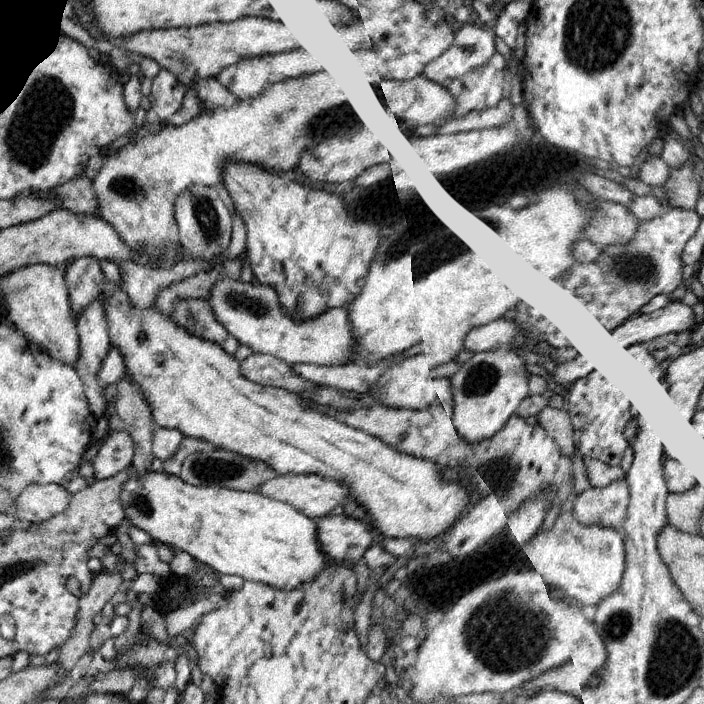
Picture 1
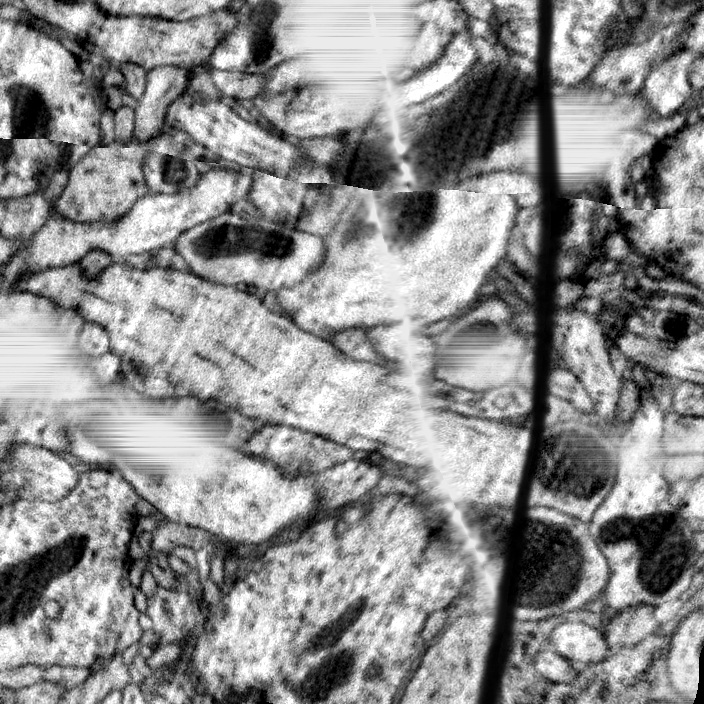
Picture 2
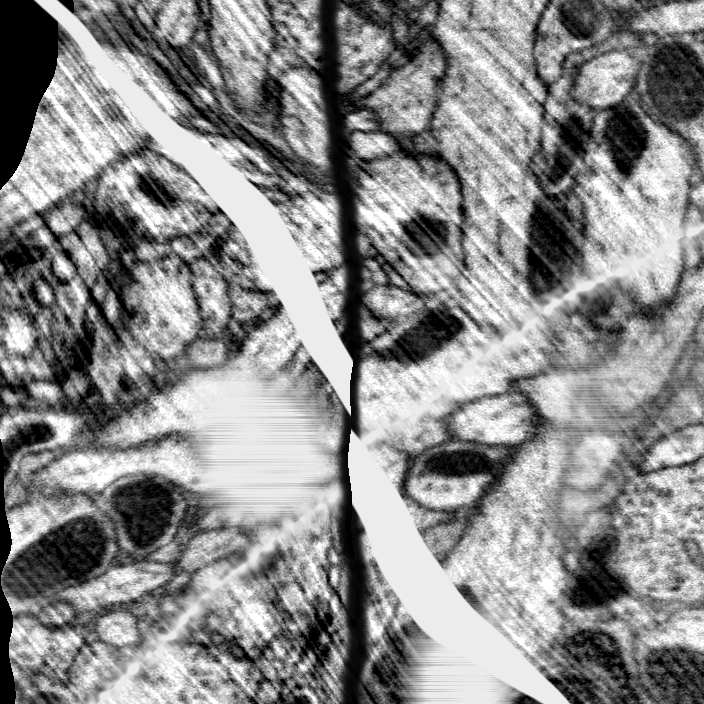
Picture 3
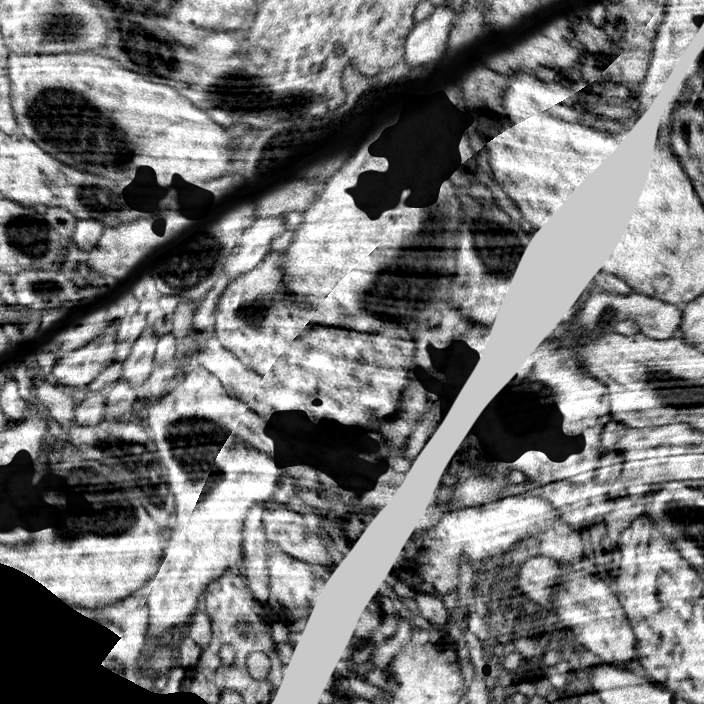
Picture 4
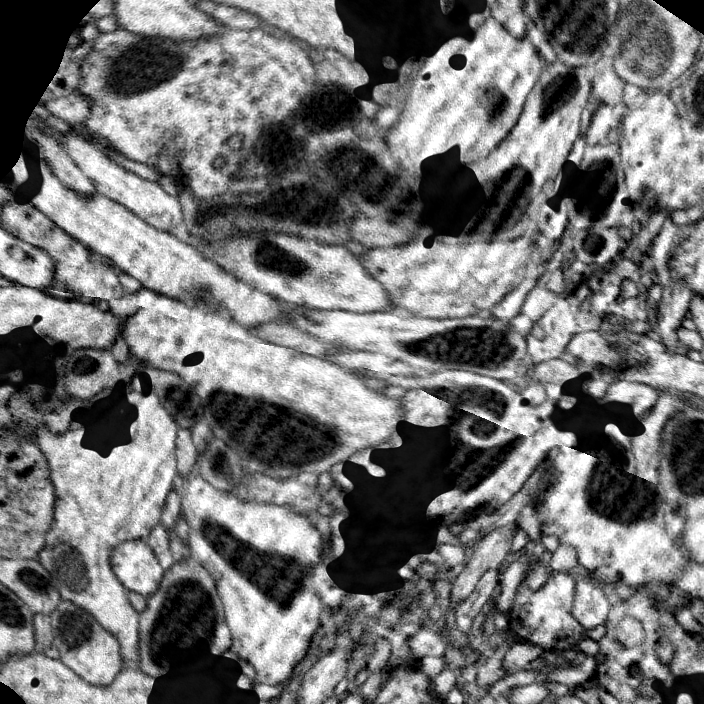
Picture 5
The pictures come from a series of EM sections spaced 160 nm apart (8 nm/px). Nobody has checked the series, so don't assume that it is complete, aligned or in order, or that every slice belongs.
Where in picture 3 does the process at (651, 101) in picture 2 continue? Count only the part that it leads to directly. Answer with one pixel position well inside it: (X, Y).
(117, 628)

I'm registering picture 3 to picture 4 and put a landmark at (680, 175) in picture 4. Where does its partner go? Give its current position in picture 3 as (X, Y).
(703, 149)

